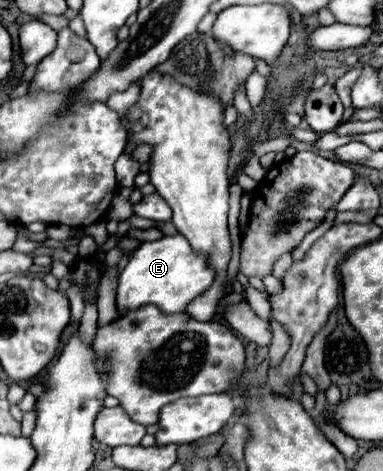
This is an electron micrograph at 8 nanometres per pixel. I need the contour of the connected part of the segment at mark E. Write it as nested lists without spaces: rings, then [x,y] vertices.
[[[181,234],[163,236],[155,242],[143,242],[135,252],[131,252],[127,266],[119,274],[115,298],[117,310],[121,314],[127,314],[135,308],[141,308],[143,304],[153,304],[161,308],[163,314],[185,312],[187,304],[191,304],[195,296],[203,294],[211,286],[213,278],[215,274],[207,266],[205,258],[197,256]]]

